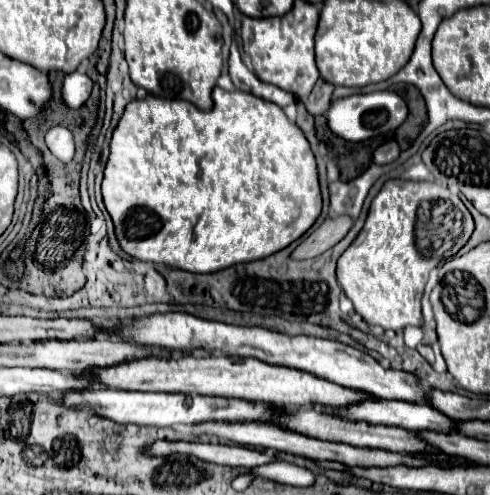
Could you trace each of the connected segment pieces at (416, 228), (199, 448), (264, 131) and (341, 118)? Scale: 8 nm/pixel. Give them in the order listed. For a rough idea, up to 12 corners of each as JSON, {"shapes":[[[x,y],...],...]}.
{"shapes":[[[388,180],[338,282],[368,324],[422,326],[428,274],[474,220],[434,182]],[[158,442],[148,454],[196,454],[226,466],[256,468],[274,456],[246,448],[194,442]],[[150,94],[112,134],[124,252],[200,274],[322,212],[278,104]],[[390,90],[340,98],[326,120],[362,142],[394,132],[408,116]]]}

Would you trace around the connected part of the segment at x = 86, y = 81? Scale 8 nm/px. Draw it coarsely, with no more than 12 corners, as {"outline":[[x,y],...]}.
{"outline":[[72,72],[64,78],[62,96],[70,108],[90,98],[92,80]]}

